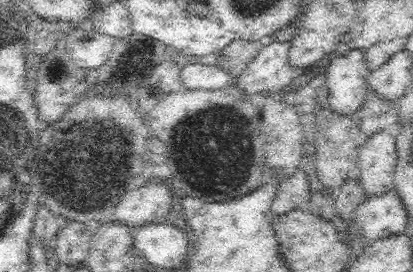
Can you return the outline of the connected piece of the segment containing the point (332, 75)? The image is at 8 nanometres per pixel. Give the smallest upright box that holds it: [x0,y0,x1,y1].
[326,48,372,114]

